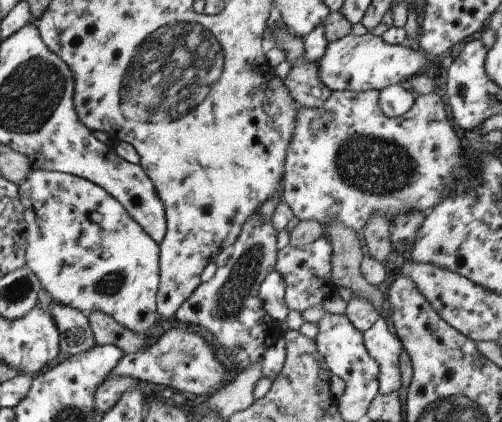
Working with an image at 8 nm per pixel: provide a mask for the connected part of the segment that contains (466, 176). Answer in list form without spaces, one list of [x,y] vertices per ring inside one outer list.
[[[351,90],[334,91],[320,108],[314,108],[314,110],[298,108],[296,110],[296,128],[294,134],[292,134],[292,140],[290,140],[290,144],[288,144],[285,156],[283,176],[284,193],[282,194],[282,200],[288,203],[294,216],[299,218],[299,220],[316,220],[324,229],[330,226],[330,222],[334,222],[340,226],[354,230],[356,234],[362,235],[364,226],[366,226],[366,222],[370,220],[372,214],[386,216],[391,222],[392,218],[396,218],[396,216],[400,216],[400,214],[406,214],[406,212],[410,212],[410,210],[424,210],[429,212],[434,206],[438,206],[440,202],[444,202],[444,198],[448,198],[448,196],[460,196],[460,194],[464,194],[468,188],[474,188],[474,186],[476,186],[473,163],[471,163],[470,158],[466,158],[466,153],[462,150],[461,143],[464,138],[458,135],[451,121],[448,120],[446,108],[438,90],[424,95],[416,95],[414,106],[412,106],[404,116],[400,117],[386,116],[386,114],[380,110],[378,96],[380,96],[380,91],[377,90],[362,92]]]

